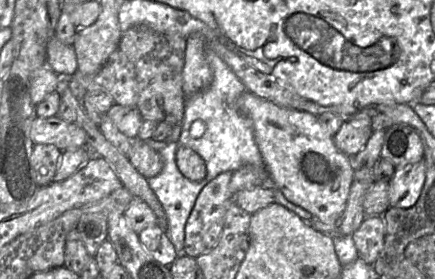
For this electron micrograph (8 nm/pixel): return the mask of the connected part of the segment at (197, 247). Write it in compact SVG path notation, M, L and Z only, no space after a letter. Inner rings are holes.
M247 164L237 170L220 173L215 178L211 179L200 191L199 195L196 198L195 204L191 210L191 213L187 219L185 225L183 254L195 259L199 255L213 249L219 242L224 225L226 210L229 203L233 201L234 195L240 190L263 187L265 184L267 186L270 186L270 178L265 165L264 168L257 168L254 165Z

